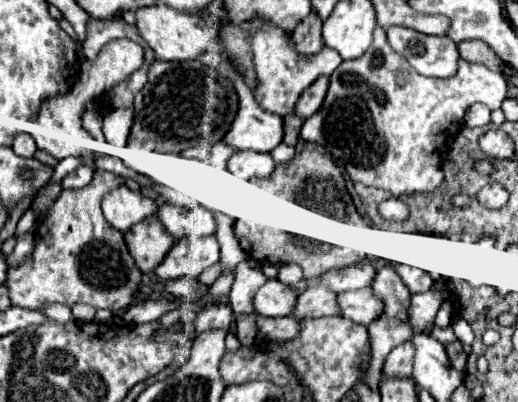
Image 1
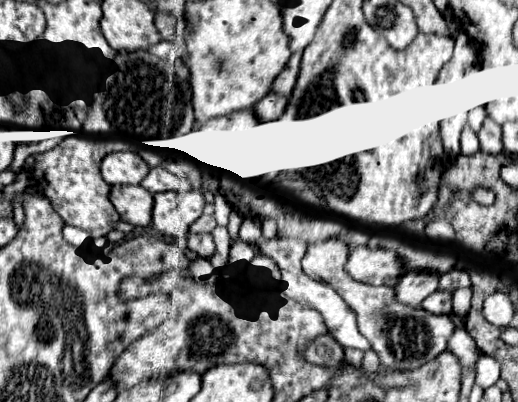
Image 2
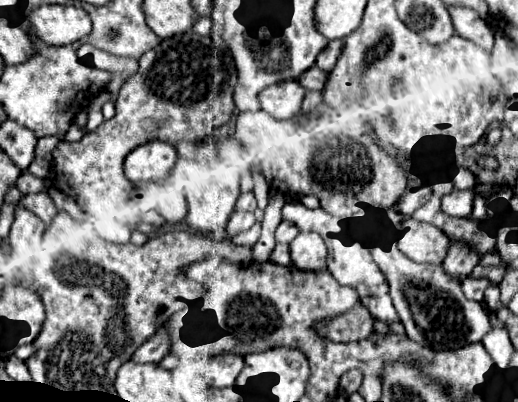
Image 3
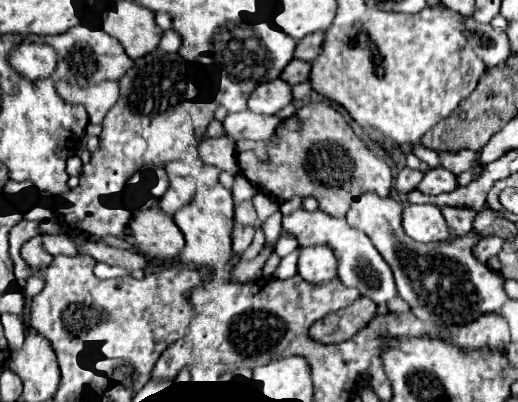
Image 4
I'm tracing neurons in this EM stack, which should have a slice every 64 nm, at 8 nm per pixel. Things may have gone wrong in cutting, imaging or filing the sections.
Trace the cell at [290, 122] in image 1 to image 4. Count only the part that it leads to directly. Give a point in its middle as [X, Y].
[296, 73]

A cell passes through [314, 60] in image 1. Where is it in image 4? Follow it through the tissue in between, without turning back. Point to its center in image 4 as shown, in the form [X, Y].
[234, 36]

